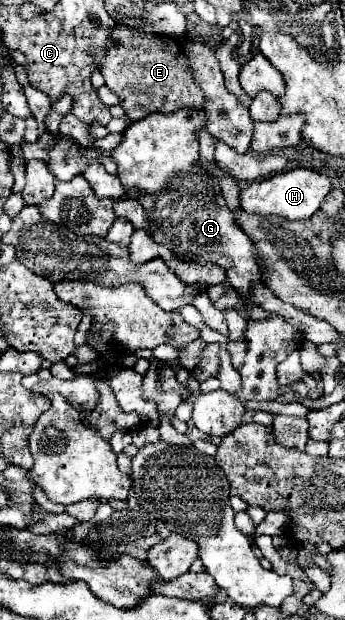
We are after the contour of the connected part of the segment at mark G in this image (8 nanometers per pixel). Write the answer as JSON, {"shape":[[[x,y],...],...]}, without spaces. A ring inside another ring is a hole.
{"shape":[[[191,107],[177,109],[169,115],[149,115],[147,119],[133,121],[125,129],[123,139],[111,151],[111,157],[117,163],[117,175],[125,189],[143,189],[129,193],[141,193],[137,199],[147,211],[151,237],[169,247],[183,261],[211,261],[223,267],[227,281],[247,297],[251,283],[261,281],[253,243],[233,221],[223,195],[215,193],[211,179],[191,179],[201,175],[197,167],[197,131],[201,127],[205,127],[205,113]]]}

